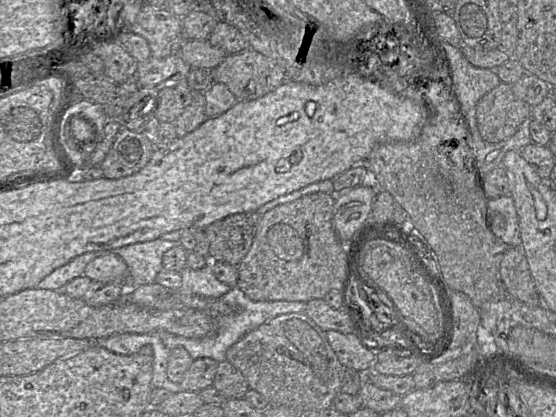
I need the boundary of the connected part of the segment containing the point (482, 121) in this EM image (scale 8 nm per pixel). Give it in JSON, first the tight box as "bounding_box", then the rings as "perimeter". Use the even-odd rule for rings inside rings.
{"bounding_box":[476,82,532,143],"perimeter":[[[500,82],[476,106],[479,133],[489,143],[510,138],[531,115],[532,106],[515,96],[511,85]]]}

